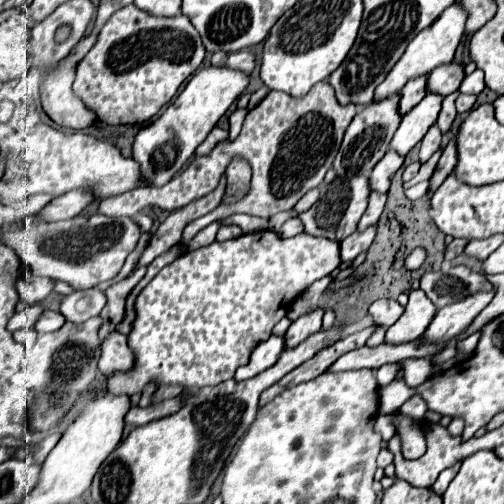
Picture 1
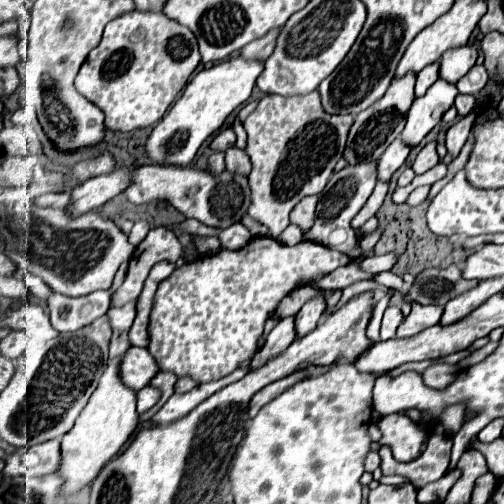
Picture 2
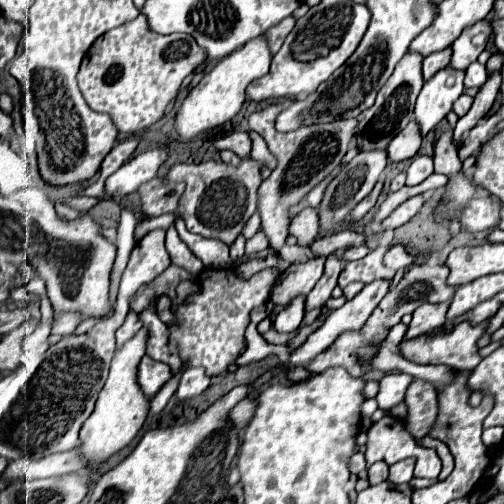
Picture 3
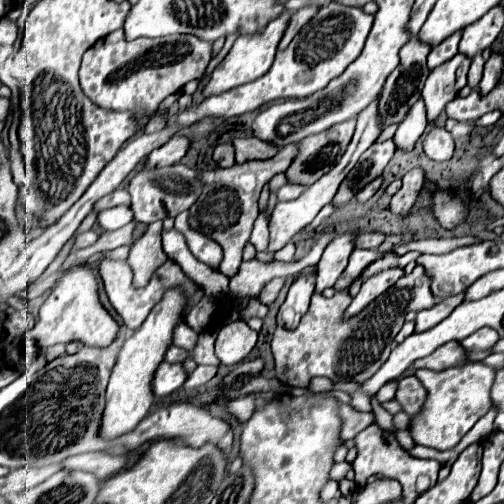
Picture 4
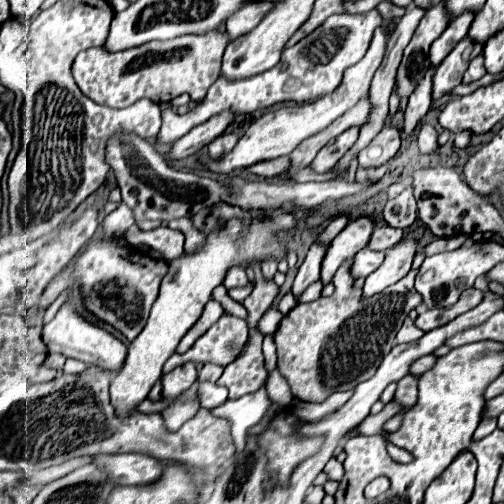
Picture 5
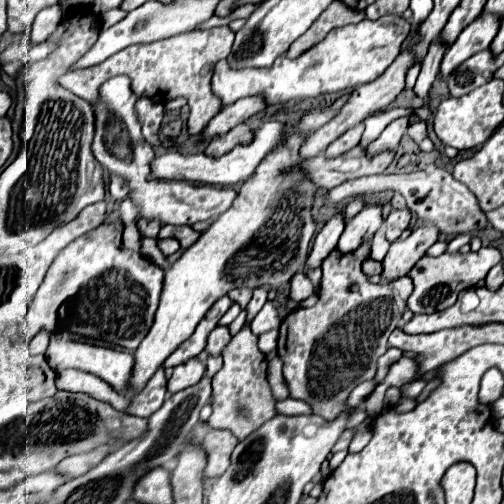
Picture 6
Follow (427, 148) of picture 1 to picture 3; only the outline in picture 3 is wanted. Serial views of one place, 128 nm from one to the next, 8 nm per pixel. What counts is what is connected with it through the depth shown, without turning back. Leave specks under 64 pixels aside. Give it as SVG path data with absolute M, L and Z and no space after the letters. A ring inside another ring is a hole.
M418 154L418 156L414 156L414 160L412 160L412 164L410 164L408 172L406 172L406 176L408 176L406 184L408 184L408 186L420 184L420 182L422 182L422 180L426 180L432 172L434 172L434 162L432 162L432 156Z

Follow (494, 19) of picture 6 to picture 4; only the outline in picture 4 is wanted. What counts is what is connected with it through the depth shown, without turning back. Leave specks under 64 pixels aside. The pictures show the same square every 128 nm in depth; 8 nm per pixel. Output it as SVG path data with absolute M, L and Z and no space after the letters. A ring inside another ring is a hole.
M456 54L446 64L434 68L424 84L422 100L426 104L426 116L428 122L434 122L444 106L458 96L458 92L466 86L466 74L468 74L470 58Z

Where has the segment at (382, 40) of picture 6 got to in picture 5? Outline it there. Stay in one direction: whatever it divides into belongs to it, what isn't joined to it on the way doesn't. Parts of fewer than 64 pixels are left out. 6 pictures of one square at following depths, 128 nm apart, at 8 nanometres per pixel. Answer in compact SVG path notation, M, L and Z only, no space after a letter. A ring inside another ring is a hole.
M370 10L366 14L346 14L344 12L344 14L328 16L328 20L324 20L312 34L304 36L292 48L286 48L282 52L278 66L274 66L272 70L262 72L260 76L252 76L248 80L236 80L236 82L218 78L210 86L208 96L202 102L194 104L194 108L188 110L186 114L166 110L162 114L162 128L156 136L156 142L170 144L170 142L178 140L178 136L184 136L186 132L190 132L194 126L198 126L222 112L248 114L248 112L264 110L276 102L288 102L288 100L308 102L308 100L316 100L324 94L334 92L334 88L342 80L344 70L348 66L356 64L366 54L370 40L372 40L372 32L380 24L384 24L384 20L378 10Z

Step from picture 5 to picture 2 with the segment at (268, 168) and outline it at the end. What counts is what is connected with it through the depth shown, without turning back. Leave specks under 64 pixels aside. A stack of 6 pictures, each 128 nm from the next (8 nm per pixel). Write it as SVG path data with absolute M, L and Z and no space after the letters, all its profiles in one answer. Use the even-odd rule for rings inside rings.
M226 128L226 130L220 130L220 132L214 136L214 140L210 142L210 148L212 148L214 152L218 152L218 150L226 150L226 148L234 146L234 142L236 142L236 134L234 134L234 130L232 130L232 128Z

